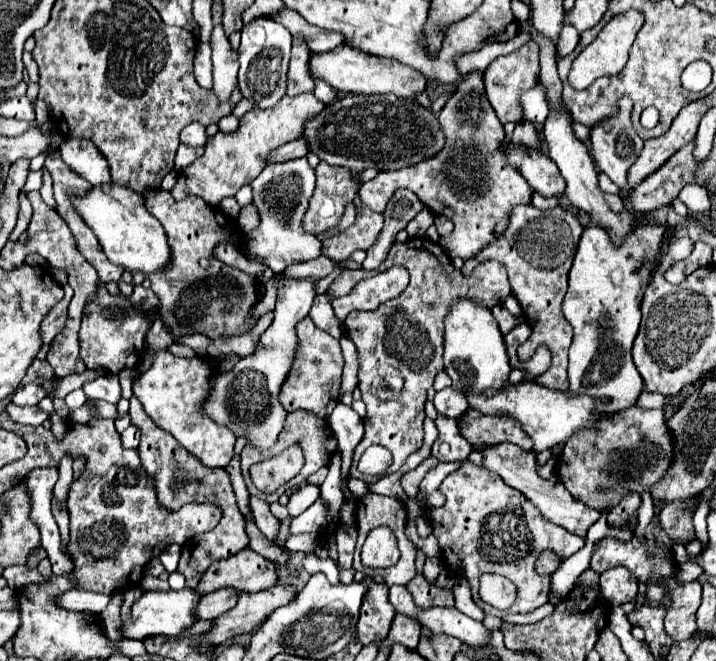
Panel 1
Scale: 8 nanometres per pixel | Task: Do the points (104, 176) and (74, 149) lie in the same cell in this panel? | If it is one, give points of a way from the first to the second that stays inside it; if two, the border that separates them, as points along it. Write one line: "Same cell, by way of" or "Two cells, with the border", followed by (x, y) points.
Same cell, by way of (85, 162)

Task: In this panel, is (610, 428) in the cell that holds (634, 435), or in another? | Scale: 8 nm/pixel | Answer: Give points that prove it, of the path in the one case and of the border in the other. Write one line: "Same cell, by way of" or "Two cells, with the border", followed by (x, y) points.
Same cell, by way of (620, 443)

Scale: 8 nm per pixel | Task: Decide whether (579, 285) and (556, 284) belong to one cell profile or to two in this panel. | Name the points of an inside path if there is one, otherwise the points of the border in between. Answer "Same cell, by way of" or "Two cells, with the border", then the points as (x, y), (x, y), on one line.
Two cells, with the border (568, 365), (569, 349), (573, 342), (573, 328), (564, 316), (563, 301), (567, 294), (569, 271), (571, 270), (584, 229)

